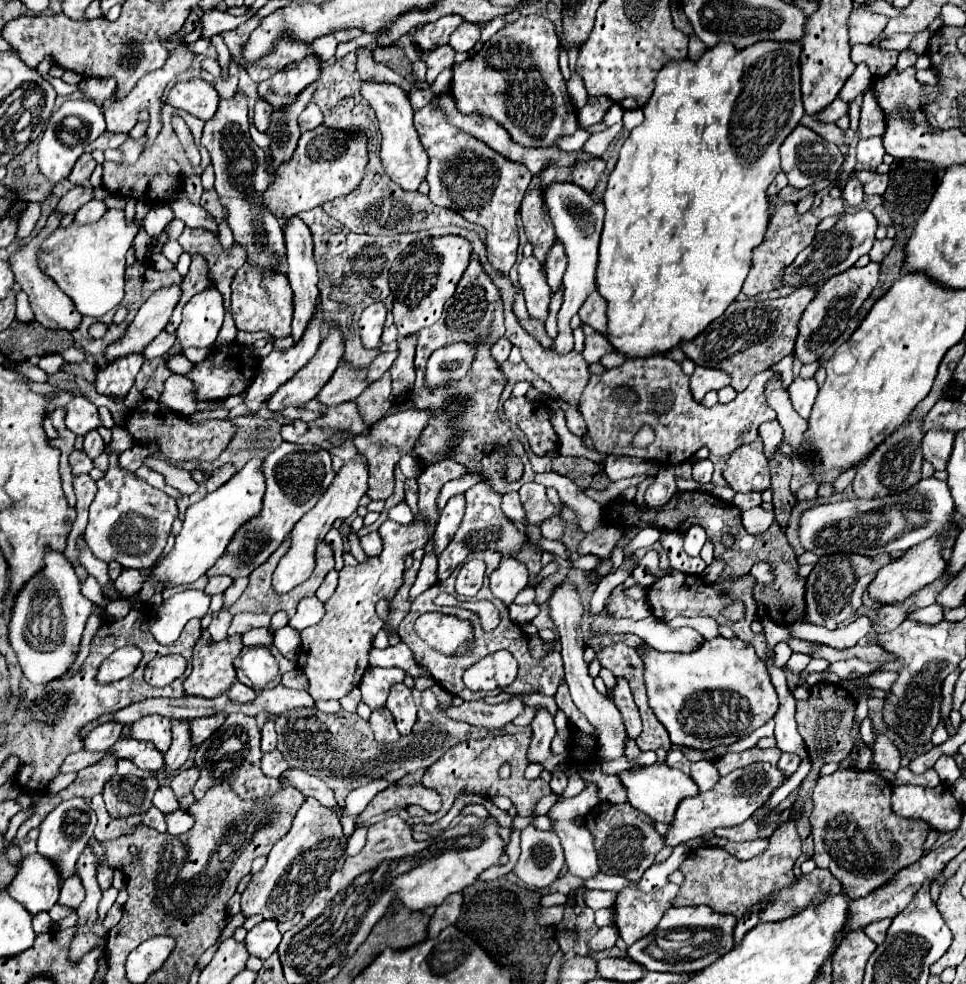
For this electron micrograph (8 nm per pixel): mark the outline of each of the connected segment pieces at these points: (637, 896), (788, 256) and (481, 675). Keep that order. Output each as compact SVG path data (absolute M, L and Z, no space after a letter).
M667 884L663 892L645 894L635 888L623 888L617 894L617 920L619 936L627 942L627 946L635 944L653 928L657 928L661 916L673 906L671 900L677 896L679 886Z
M825 196L823 202L819 204L819 208L815 208L813 212L805 212L803 216L797 216L795 214L795 204L785 204L785 202L779 202L777 204L777 212L773 216L773 220L769 222L769 228L767 228L767 234L765 234L765 240L753 250L753 268L743 284L743 292L747 296L755 296L759 292L769 292L769 290L775 290L781 286L779 282L779 274L781 274L781 268L785 268L787 264L791 264L795 260L795 256L807 248L815 236L815 226L827 216L838 216L841 218L845 216L845 206L843 206L843 200L841 198L831 198L831 196Z
M500 650L467 668L463 674L465 686L469 690L485 690L485 692L509 686L517 676L517 660L509 654L511 652L507 650Z

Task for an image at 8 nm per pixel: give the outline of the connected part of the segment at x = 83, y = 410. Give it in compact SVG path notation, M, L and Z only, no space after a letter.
M75 396L67 406L65 424L77 436L85 436L89 430L95 430L101 424L97 406L89 402L85 396Z

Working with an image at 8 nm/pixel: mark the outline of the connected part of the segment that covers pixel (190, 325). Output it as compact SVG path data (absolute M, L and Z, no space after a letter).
M217 288L195 294L183 308L183 322L175 336L183 350L187 348L209 348L223 324L223 298Z

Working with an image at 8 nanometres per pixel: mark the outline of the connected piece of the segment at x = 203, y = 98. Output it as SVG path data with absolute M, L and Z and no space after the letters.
M189 78L189 80L179 80L173 86L167 102L201 120L209 120L217 112L219 92L215 90L213 84L201 78Z

